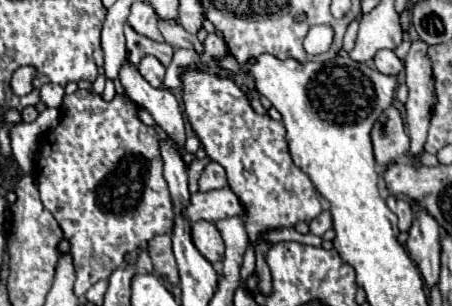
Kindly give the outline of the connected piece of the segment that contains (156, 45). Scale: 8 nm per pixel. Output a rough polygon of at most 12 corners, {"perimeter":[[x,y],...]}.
{"perimeter":[[125,24],[127,60],[139,66],[147,54],[169,66],[165,42],[149,40]]}

